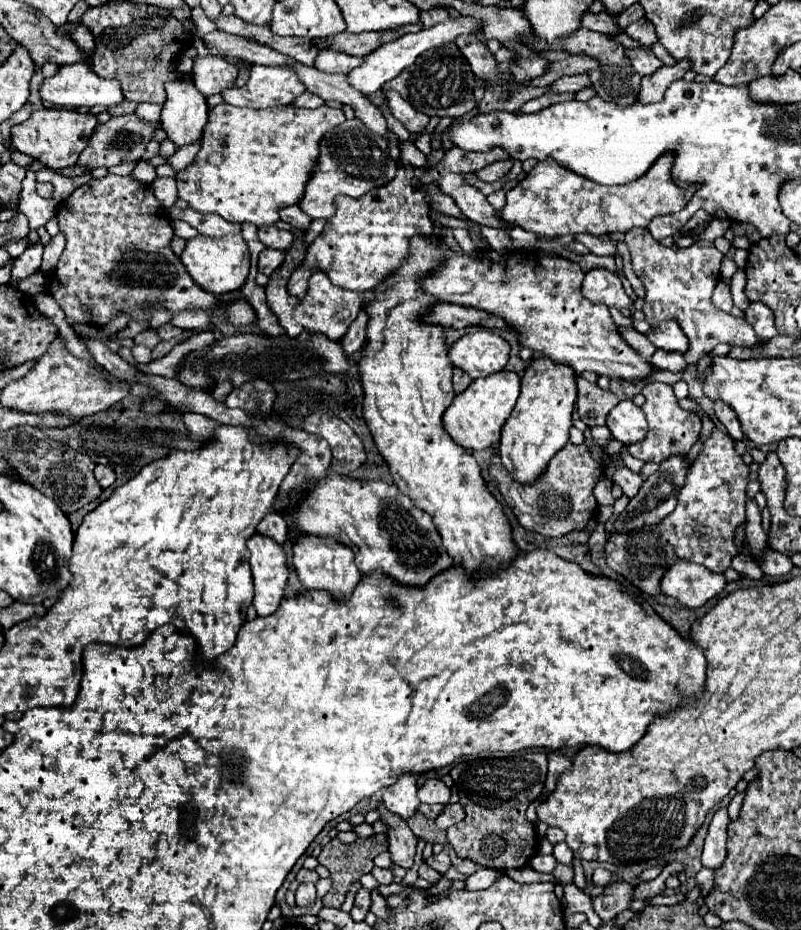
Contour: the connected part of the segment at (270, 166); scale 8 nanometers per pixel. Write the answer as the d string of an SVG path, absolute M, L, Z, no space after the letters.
M215 106L209 112L197 158L177 174L179 198L197 212L213 212L229 222L271 226L279 220L281 208L303 198L305 184L317 166L321 138L345 120L342 109L329 106L313 110L295 106L275 106L271 110Z

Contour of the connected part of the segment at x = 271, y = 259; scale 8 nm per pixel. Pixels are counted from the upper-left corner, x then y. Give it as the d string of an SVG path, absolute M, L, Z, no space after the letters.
M265 248L261 254L259 254L259 272L263 272L265 276L271 276L273 270L277 270L285 260L285 252L283 250L271 250L271 248Z

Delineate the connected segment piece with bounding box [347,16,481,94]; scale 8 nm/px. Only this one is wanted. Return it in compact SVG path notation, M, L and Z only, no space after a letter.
M459 16L459 18L449 18L433 28L423 28L419 30L417 34L405 34L401 38L397 38L395 42L389 42L389 44L383 44L381 48L377 48L375 52L371 52L369 56L365 56L365 64L351 70L347 74L347 80L353 88L357 88L359 92L363 94L371 94L371 92L377 92L381 90L381 86L393 78L397 78L407 66L411 66L419 54L423 54L425 50L431 50L431 48L437 48L445 42L453 42L459 34L469 34L469 32L475 32L479 30L481 24L475 20L475 18L465 18L465 16Z

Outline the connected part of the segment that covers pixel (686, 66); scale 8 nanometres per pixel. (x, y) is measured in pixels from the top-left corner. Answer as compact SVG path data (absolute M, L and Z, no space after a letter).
M681 60L673 66L661 66L655 74L649 74L641 80L641 90L639 90L639 102L641 104L651 104L651 102L661 102L665 90L669 88L671 82L681 80L685 72L691 70L691 62Z

